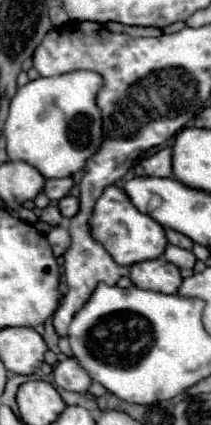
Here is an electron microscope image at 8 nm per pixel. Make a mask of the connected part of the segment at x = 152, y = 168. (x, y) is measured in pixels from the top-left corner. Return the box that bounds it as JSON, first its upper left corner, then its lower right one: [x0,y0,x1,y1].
[135,148,171,178]

